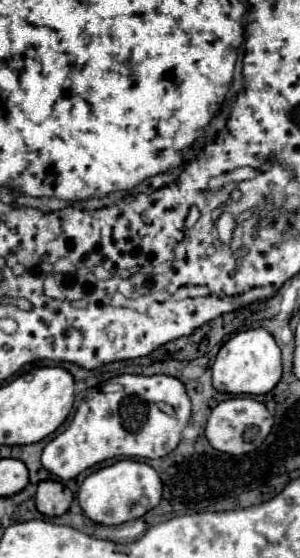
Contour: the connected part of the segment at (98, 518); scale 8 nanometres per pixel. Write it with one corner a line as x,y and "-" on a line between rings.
121,459
113,465
101,467
85,477
85,481
79,487
77,499
85,515
101,525
121,525
125,521
143,517
147,511
151,511
161,501
161,478
157,471
141,461

